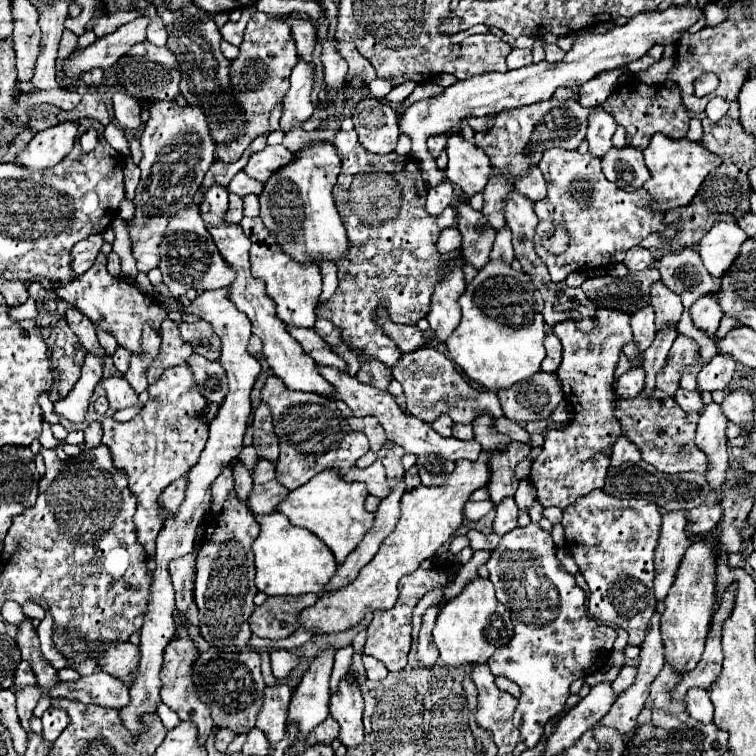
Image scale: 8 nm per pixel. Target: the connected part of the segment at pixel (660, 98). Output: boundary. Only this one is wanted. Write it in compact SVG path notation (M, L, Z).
M627 81L621 83L605 103L601 103L601 109L613 115L615 123L621 125L627 133L627 145L643 151L651 137L655 133L663 133L667 137L685 137L687 135L687 107L681 101L681 89L679 87L659 87L659 85L647 85L643 81Z

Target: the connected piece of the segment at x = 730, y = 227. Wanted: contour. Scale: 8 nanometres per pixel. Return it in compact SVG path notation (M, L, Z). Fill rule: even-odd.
M715 223L699 245L699 255L707 271L721 279L737 259L745 239L745 231L737 223Z

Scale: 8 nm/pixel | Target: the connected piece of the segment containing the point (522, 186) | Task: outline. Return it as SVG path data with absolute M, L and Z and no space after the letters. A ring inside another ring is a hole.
M533 167L531 173L529 173L529 177L521 177L521 181L517 181L515 189L517 189L517 193L525 195L533 203L547 197L547 185L545 185L545 179L541 177L539 167Z

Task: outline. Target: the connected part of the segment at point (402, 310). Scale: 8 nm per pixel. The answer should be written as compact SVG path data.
M337 131L335 147L341 155L341 177L333 189L333 197L341 215L341 221L347 229L349 239L349 251L343 259L337 261L339 267L339 285L337 291L327 301L317 303L317 317L331 321L339 333L341 339L357 347L369 355L375 355L381 363L387 367L393 367L397 359L401 357L401 351L393 339L385 335L385 331L377 325L377 309L387 309L393 323L399 325L417 325L419 319L427 317L429 305L431 305L431 293L433 285L441 279L445 265L439 261L439 253L435 249L437 237L445 227L451 227L455 221L455 211L449 207L441 217L429 217L425 213L425 195L427 185L421 177L419 163L413 157L403 157L399 153L389 155L373 155L367 149L361 147L357 141L357 133L351 131Z

